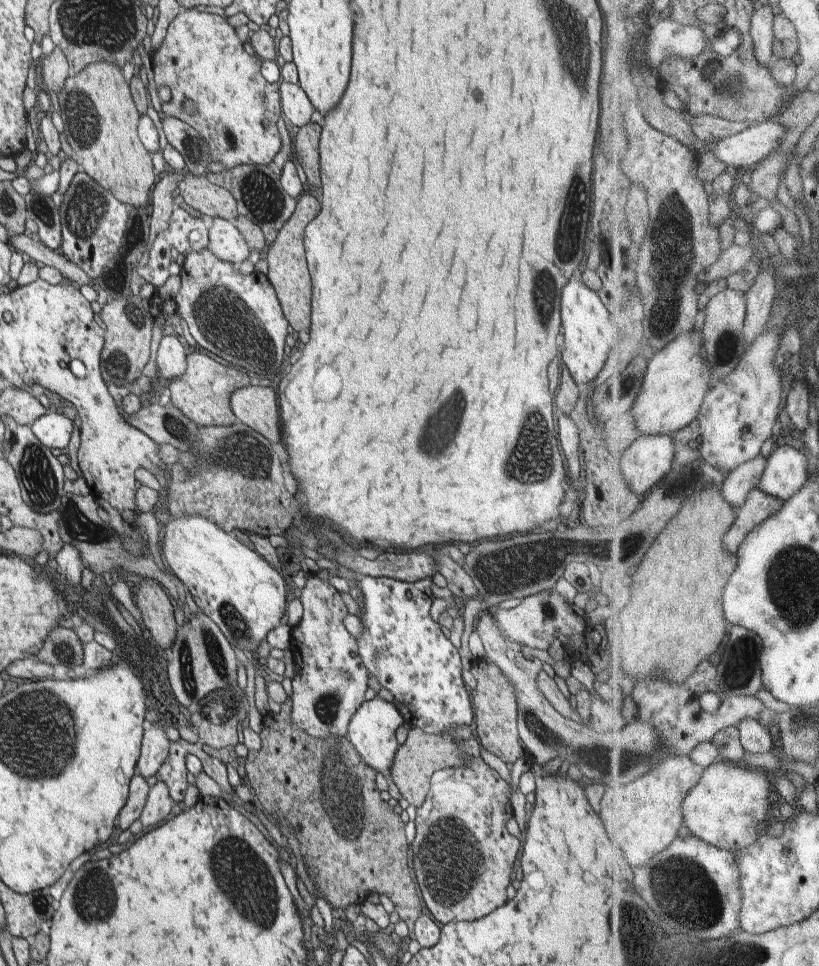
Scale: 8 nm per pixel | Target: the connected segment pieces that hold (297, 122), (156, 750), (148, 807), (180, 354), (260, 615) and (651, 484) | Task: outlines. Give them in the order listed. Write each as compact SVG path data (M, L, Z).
M280 81L279 94L284 119L299 128L311 123L315 109L299 84Z
M156 723L145 725L136 772L145 779L154 776L164 761L168 760L169 745L170 740L166 737L162 726Z
M158 781L149 788L149 793L144 805L140 822L144 828L156 826L162 820L167 820L176 812L176 803L170 796L168 786L163 782Z
M166 331L160 340L158 356L156 356L158 375L164 383L182 376L186 371L186 358L184 344L178 340L174 333Z
M178 514L166 524L163 542L164 558L168 568L190 591L196 605L217 626L230 645L248 650L257 657L257 649L267 633L284 622L287 610L288 585L284 578L262 556L244 546L233 534L226 533L220 525L201 515Z
M668 434L642 435L623 455L623 470L628 482L632 484L634 492L647 495L660 482L667 479L669 474L677 467L674 463L678 446L675 437Z

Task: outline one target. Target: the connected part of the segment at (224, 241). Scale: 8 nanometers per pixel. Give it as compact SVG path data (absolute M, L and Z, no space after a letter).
M214 217L214 224L209 230L208 249L219 260L232 264L242 263L251 253L234 222L221 217Z

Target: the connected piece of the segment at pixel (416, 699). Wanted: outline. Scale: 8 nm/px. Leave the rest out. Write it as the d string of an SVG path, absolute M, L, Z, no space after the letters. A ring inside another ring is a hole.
M364 575L362 580L358 582L358 585L362 591L362 598L360 600L362 600L364 604L360 617L362 625L364 625L362 626L364 631L360 634L360 638L356 639L359 658L361 659L362 665L366 668L369 677L374 676L381 687L390 691L390 694L394 697L393 704L403 717L403 721L411 727L417 727L424 730L424 732L436 735L442 735L443 732L450 730L450 728L470 726L470 724L472 724L472 720L474 720L474 711L472 708L470 689L464 685L464 682L462 681L463 669L460 663L460 654L450 639L446 638L446 636L442 633L441 625L438 622L434 622L434 620L430 617L430 606L432 606L432 602L435 599L431 590L432 578L416 583L406 583L404 581L398 581L397 579L390 579L387 577L370 577L369 575Z

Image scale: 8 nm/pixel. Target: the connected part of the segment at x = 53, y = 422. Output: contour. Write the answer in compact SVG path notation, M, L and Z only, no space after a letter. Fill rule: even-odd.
M52 409L29 426L38 441L48 449L68 447L73 432L73 422Z

